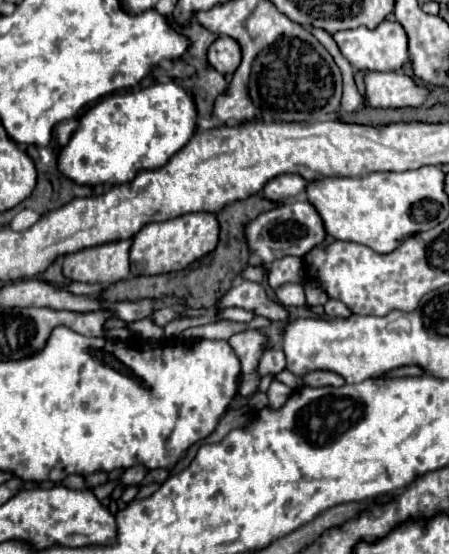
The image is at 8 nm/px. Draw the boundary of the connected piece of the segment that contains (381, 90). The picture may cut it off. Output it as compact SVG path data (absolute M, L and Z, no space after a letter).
M362 72L368 104L374 108L422 106L430 98L430 88L412 76L398 72Z

